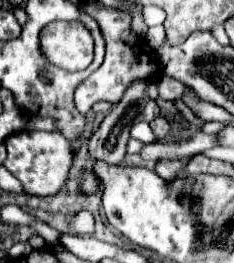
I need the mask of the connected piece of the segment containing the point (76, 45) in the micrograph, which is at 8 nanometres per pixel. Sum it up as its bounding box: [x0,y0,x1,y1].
[40,22,94,72]

